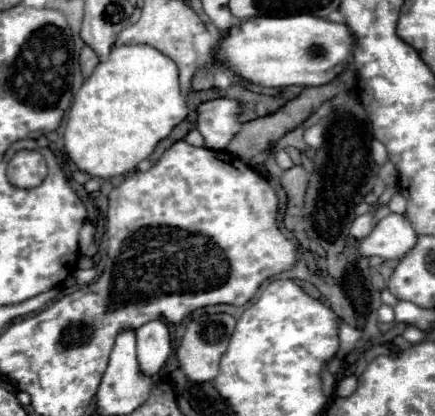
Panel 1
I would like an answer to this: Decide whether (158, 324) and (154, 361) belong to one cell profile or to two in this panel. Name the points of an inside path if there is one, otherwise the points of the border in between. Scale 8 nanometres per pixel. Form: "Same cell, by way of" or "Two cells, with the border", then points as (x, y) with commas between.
Same cell, by way of (160, 343)

